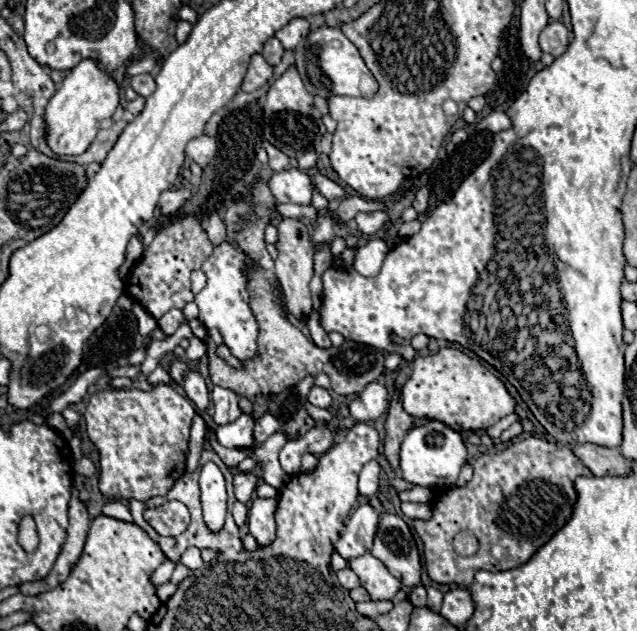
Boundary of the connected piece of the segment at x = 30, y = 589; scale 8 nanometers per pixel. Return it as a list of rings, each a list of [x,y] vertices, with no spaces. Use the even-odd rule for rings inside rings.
[[[76,487],[72,489],[72,499],[68,505],[68,519],[70,519],[70,525],[66,529],[68,535],[66,535],[66,541],[60,549],[60,555],[58,555],[50,575],[46,579],[42,579],[42,583],[20,585],[20,591],[24,595],[38,595],[42,591],[48,591],[48,589],[54,589],[56,585],[60,585],[68,577],[72,565],[78,561],[78,557],[82,553],[84,541],[88,535],[88,527],[90,527],[90,517],[88,517],[86,505],[80,499],[80,491]]]

